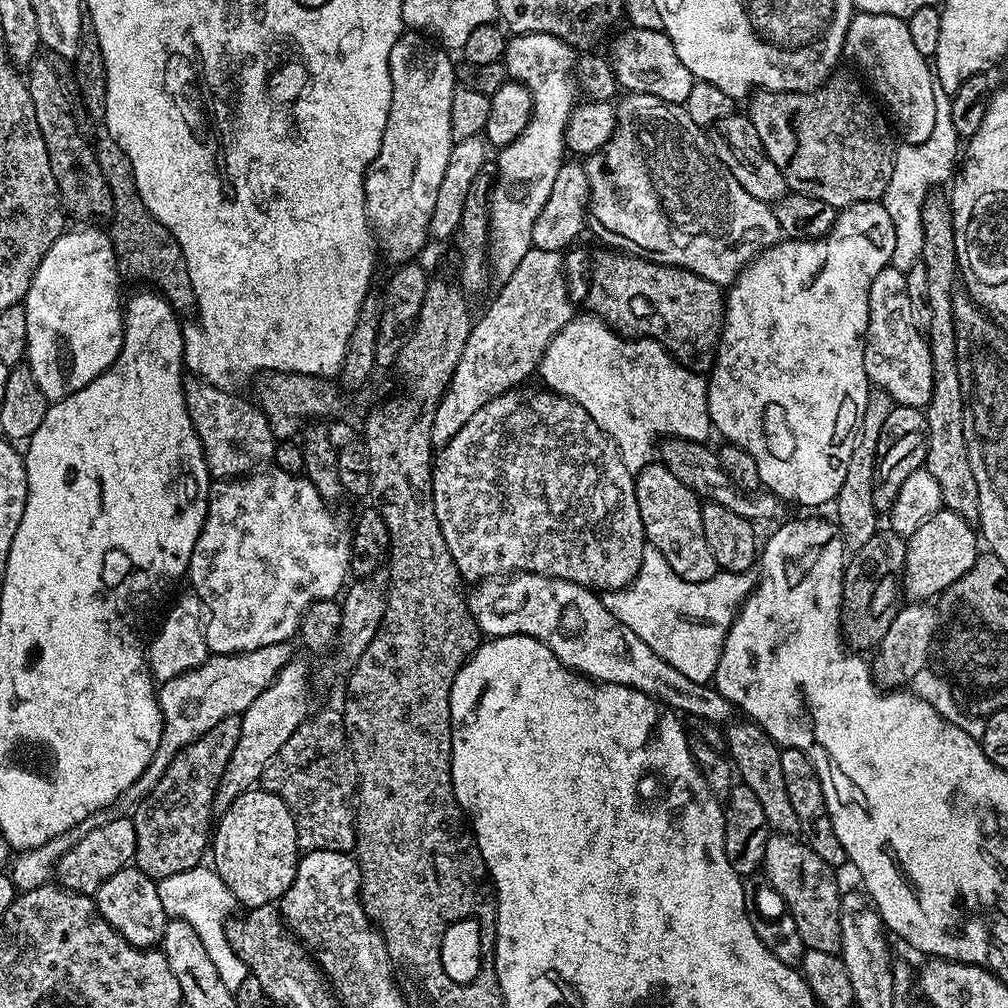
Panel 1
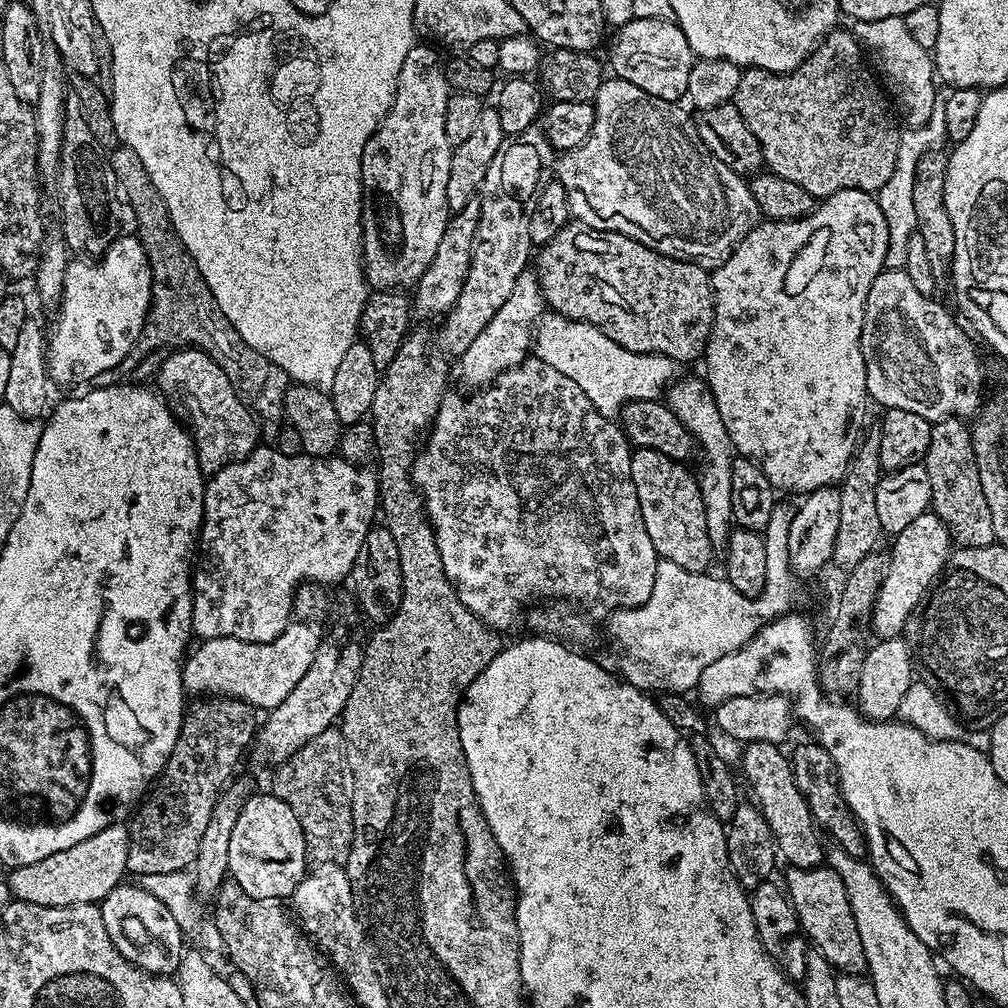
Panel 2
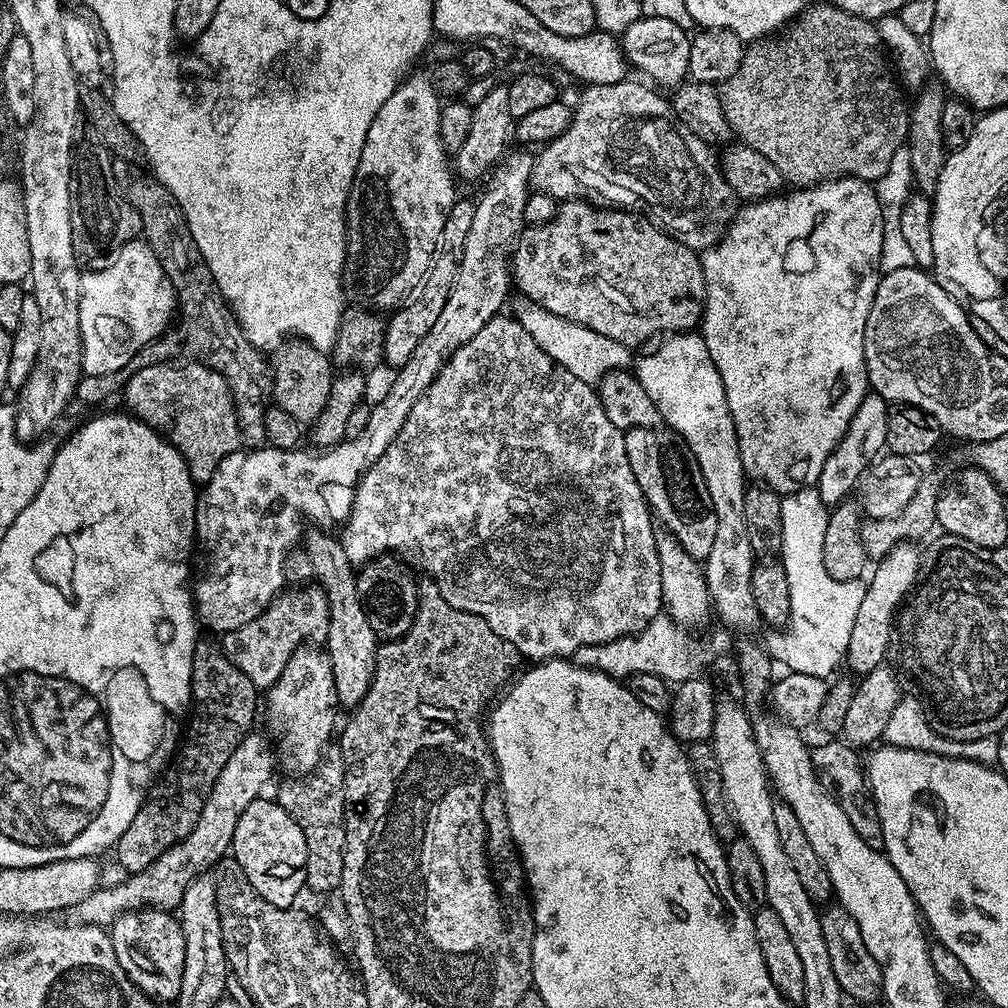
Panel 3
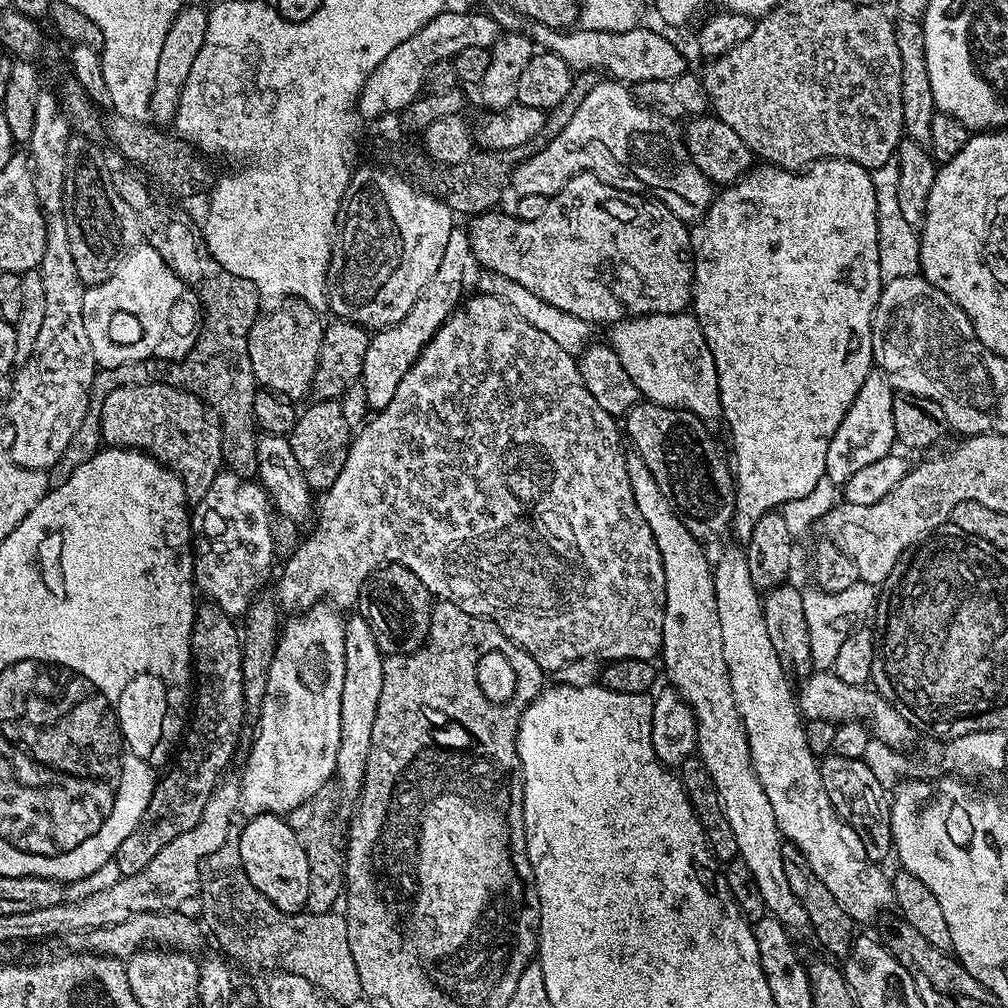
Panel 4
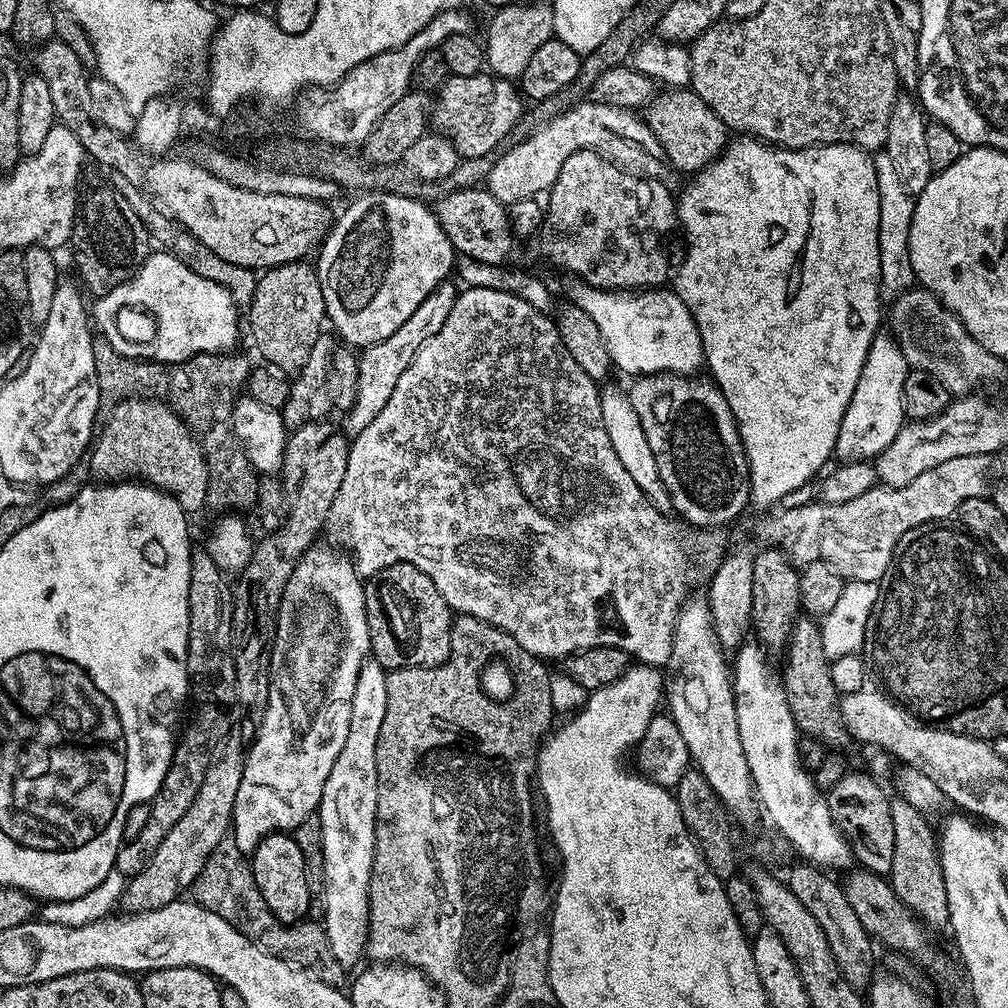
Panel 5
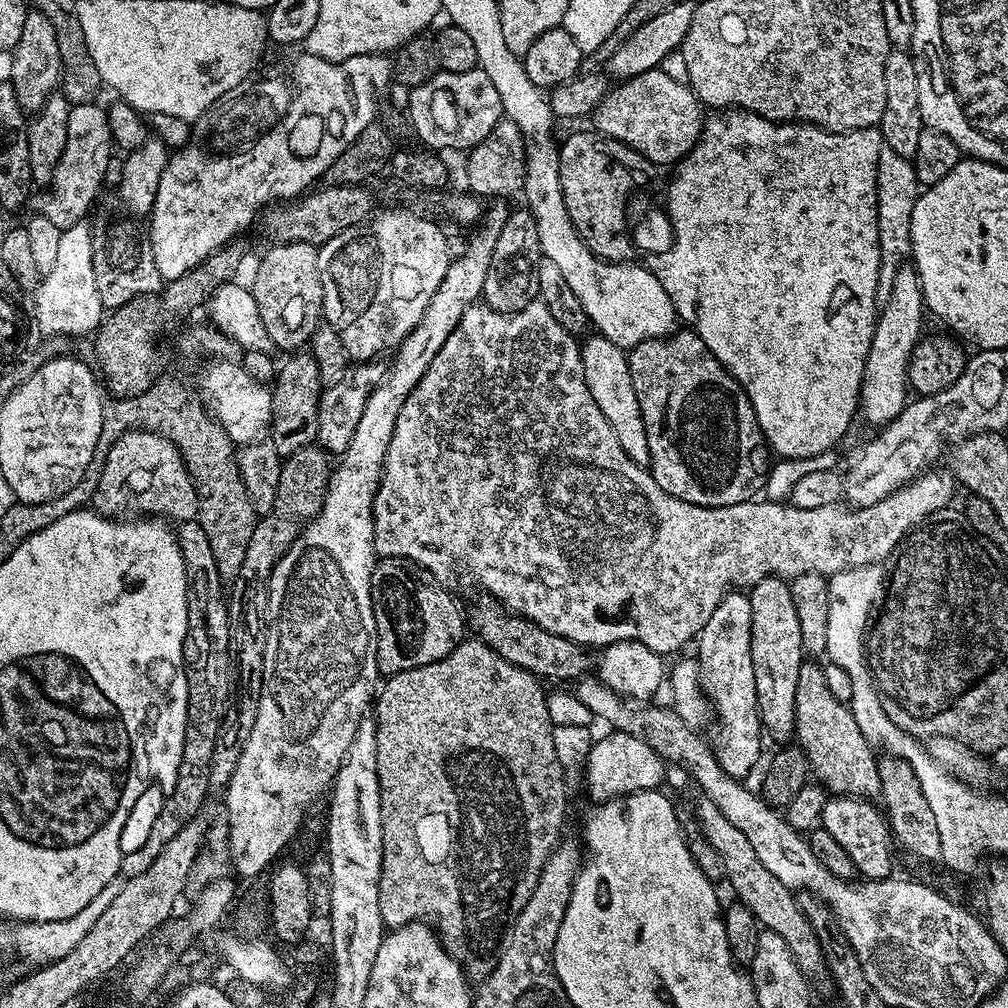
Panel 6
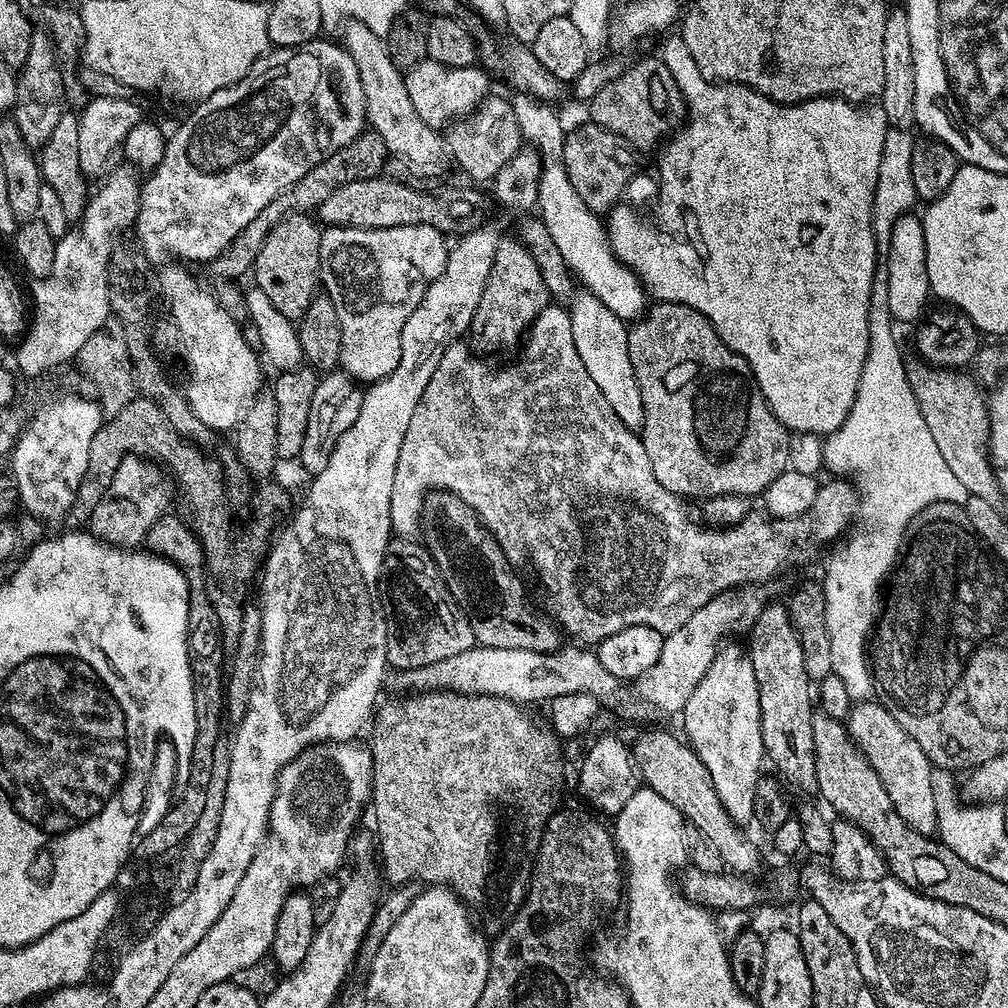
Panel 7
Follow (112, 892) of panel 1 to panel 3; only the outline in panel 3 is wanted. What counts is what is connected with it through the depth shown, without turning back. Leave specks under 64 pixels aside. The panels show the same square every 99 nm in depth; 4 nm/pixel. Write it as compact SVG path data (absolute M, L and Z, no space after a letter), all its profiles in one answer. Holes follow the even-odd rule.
M141 908L138 912L128 912L120 916L110 925L110 935L114 942L114 954L118 954L118 962L122 962L122 970L144 993L157 1002L175 1001L182 990L182 970L186 958L186 942L180 929L180 921L171 911L159 908Z

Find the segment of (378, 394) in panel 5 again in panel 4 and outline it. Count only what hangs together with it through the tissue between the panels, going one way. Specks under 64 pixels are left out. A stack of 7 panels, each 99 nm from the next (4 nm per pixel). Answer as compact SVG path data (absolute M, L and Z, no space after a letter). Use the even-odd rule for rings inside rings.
M454 226L450 230L450 242L446 242L446 250L442 253L442 262L439 263L438 270L434 270L434 278L430 278L430 282L426 282L426 286L422 286L422 294L414 302L414 306L410 306L406 318L402 318L394 325L395 331L400 331L400 340L388 336L392 334L376 334L368 341L366 358L362 362L362 383L366 390L369 409L379 410L390 406L390 398L394 398L394 390L398 390L398 382L402 382L402 378L408 373L410 366L414 366L414 362L420 357L424 347L432 341L434 334L440 329L440 325L445 324L448 317L461 303L462 295L460 296L460 294L464 290L464 271L467 270L468 264L472 263L472 247L468 241L467 227Z

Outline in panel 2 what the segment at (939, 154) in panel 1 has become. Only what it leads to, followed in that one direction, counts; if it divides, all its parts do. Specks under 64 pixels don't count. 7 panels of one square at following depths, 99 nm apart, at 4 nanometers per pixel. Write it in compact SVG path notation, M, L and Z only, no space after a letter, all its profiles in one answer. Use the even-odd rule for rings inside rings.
M937 98L934 102L934 114L930 122L923 128L908 128L903 137L900 149L898 150L898 162L894 166L894 174L890 174L890 182L882 186L878 193L880 209L886 218L886 230L888 231L888 249L884 259L885 269L903 269L906 262L906 248L912 237L912 233L917 231L913 205L913 187L915 170L918 167L919 159L925 151L935 149L937 145L945 139L946 130L946 110L943 99Z

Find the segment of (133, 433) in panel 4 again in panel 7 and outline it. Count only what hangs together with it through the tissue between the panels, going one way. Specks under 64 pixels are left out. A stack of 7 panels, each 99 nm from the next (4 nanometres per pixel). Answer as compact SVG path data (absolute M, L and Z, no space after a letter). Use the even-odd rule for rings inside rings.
M127 456L118 466L106 494L94 506L94 514L86 522L87 531L113 548L135 549L148 539L150 526L163 519L172 504L174 484L159 463L143 456Z

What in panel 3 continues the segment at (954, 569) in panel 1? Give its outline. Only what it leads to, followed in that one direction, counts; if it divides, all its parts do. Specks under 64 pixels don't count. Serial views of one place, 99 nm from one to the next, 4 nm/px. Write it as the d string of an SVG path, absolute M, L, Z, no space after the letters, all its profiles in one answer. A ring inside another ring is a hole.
M901 542L888 552L888 555L879 561L880 564L871 569L870 577L867 581L868 589L866 598L862 598L858 614L854 618L854 631L850 633L850 646L846 657L846 668L852 672L857 672L857 677L864 677L876 667L883 665L888 659L888 647L894 644L894 621L898 615L898 609L904 603L909 592L912 591L921 571L922 571L922 552L916 549L917 545L912 542Z

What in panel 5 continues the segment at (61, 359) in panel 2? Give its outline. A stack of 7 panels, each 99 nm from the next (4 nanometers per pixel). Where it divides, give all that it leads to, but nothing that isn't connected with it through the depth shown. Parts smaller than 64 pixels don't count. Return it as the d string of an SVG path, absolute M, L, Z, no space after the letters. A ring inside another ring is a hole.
M172 250L149 251L142 266L130 279L114 285L97 300L100 301L90 308L91 319L97 329L102 330L106 328L104 326L108 326L105 335L117 354L125 357L137 354L145 361L159 362L164 366L180 364L197 353L231 353L236 348L240 328L242 332L241 317L240 320L236 317L238 306L228 289L210 282L210 278L202 278Z

